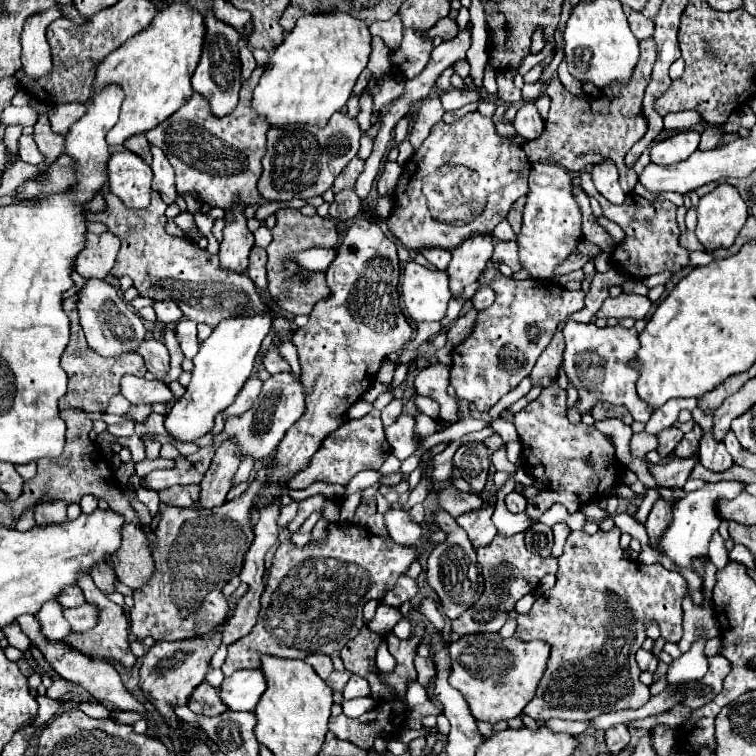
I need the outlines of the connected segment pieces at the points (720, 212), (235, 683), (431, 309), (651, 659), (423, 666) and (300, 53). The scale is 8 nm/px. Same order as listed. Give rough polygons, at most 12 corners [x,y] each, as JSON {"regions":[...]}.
{"regions":[[[729,183],[701,197],[695,235],[705,249],[731,247],[747,205]],[[241,669],[221,685],[231,711],[253,711],[267,689],[261,669]],[[409,261],[403,301],[409,317],[441,321],[451,299],[445,271]],[[639,649],[641,671],[655,673],[659,659],[651,651]],[[415,657],[417,681],[427,691],[437,669],[431,657]],[[303,15],[253,91],[269,125],[325,127],[367,67],[371,33]]]}

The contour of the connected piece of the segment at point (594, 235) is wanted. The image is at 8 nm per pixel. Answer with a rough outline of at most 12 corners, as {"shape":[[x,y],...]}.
{"shape":[[572,190],[582,213],[585,240],[611,253],[617,243],[597,223],[588,196]]}

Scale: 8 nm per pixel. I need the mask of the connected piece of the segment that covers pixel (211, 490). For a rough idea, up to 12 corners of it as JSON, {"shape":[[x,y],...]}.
{"shape":[[223,443],[199,483],[195,509],[225,503],[239,467],[235,443]]}

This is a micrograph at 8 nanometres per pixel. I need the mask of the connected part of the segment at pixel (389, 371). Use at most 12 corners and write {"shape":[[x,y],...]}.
{"shape":[[393,361],[383,363],[377,381],[387,389],[393,387]]}

